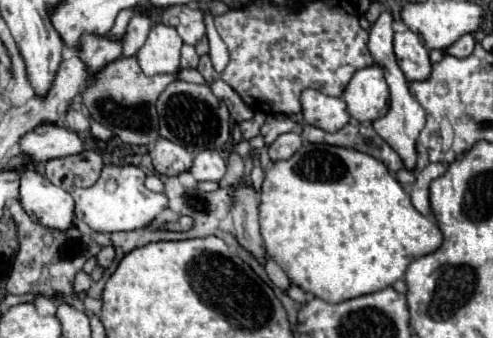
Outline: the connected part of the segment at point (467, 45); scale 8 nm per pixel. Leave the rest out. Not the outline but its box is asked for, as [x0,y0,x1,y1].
[446,33,474,57]

